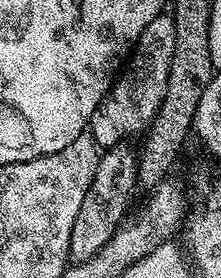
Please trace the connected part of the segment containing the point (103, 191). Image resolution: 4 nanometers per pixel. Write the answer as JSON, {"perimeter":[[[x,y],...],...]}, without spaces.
{"perimeter":[[[119,143],[108,147],[99,157],[94,180],[89,186],[73,222],[70,254],[75,262],[91,259],[112,238],[128,215],[129,202],[137,190],[137,154],[130,145]]]}

